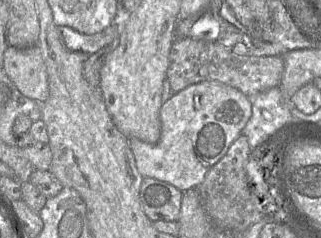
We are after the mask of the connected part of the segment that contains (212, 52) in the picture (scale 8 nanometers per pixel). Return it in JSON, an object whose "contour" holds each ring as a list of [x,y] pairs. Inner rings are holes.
{"contour":[[[192,37],[175,38],[169,55],[167,79],[174,93],[203,81],[218,81],[241,91],[247,97],[280,85],[284,72],[281,56],[240,55],[218,41]]]}

